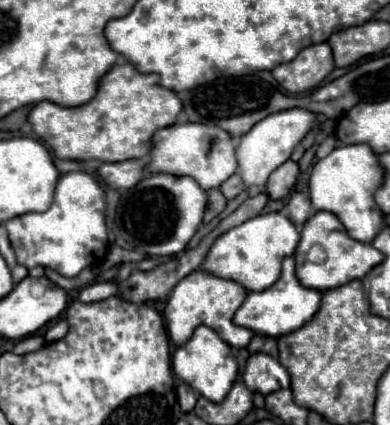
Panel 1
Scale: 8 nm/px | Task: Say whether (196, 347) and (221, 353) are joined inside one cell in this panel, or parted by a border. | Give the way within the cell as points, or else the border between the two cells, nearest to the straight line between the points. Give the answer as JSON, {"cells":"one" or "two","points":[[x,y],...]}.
{"cells":"one","points":[[209,349]]}

